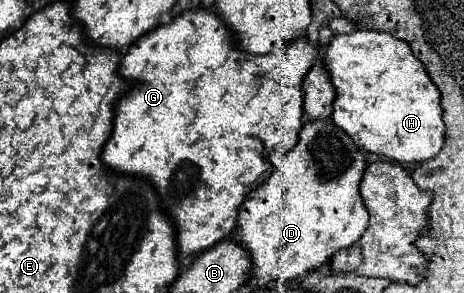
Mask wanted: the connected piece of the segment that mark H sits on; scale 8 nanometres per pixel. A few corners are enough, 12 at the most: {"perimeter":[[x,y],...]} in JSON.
{"perimeter":[[335,34],[331,118],[395,162],[443,148],[441,94],[403,40]]}

